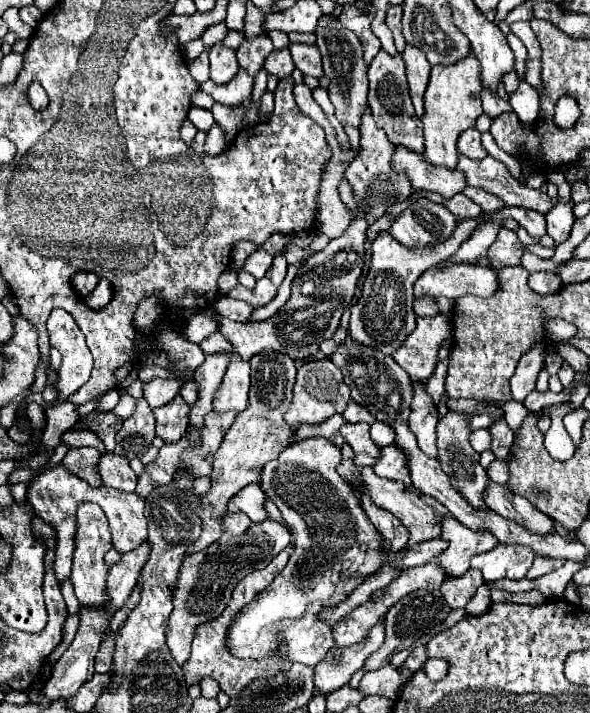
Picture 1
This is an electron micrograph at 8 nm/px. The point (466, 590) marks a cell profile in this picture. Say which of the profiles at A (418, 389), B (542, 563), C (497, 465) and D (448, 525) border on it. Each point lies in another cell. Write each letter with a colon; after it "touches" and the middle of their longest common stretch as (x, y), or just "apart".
A: apart
B: apart
C: apart
D: touches (460, 574)

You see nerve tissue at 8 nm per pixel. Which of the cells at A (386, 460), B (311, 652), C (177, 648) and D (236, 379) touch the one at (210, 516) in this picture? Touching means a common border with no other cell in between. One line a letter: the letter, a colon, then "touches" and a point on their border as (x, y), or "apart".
A: apart
B: touches (273, 459)
C: touches (201, 550)
D: touches (249, 388)

